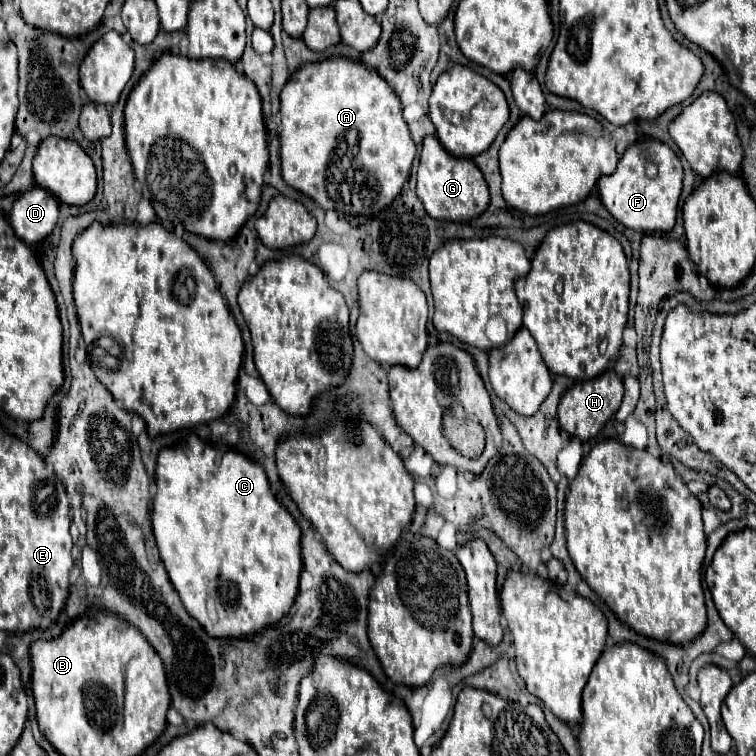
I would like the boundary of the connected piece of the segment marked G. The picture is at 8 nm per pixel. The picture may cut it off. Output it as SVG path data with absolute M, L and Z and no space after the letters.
M427 136L423 140L417 176L417 196L431 218L447 222L469 222L481 216L489 206L489 188L477 164L469 158L457 158L449 154L435 136Z

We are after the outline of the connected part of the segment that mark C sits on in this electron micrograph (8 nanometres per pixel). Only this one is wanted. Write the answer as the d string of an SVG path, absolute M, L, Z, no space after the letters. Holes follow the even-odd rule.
M195 434L189 435L189 441L185 442L183 448L163 448L159 452L157 458L157 474L155 474L155 484L157 484L157 494L153 498L153 512L151 512L151 522L153 522L153 534L157 540L157 548L161 552L161 560L167 568L167 574L185 606L185 610L197 618L197 622L205 628L205 632L209 636L217 636L217 638L247 638L257 634L259 630L263 630L265 626L277 624L285 614L289 614L289 608L297 596L299 590L299 574L301 574L301 530L297 526L297 522L293 520L293 516L277 502L277 498L273 496L269 482L267 482L267 474L265 468L261 464L255 464L253 460L245 458L239 452L233 450L225 450L225 452L217 452L215 446L211 446L209 442L199 440ZM209 598L213 598L213 608L207 604Z

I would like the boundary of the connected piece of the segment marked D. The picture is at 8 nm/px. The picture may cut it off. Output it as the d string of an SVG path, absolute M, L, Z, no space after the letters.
M35 186L15 200L9 220L17 238L25 244L39 244L55 230L57 216L59 200L51 192Z

